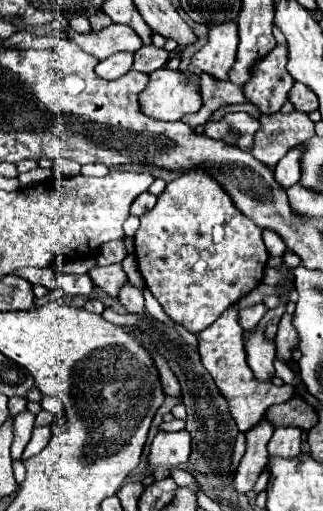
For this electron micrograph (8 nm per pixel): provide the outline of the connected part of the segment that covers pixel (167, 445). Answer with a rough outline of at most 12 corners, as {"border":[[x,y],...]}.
{"border":[[187,430],[159,432],[151,444],[149,464],[155,481],[185,464],[191,452]]}

